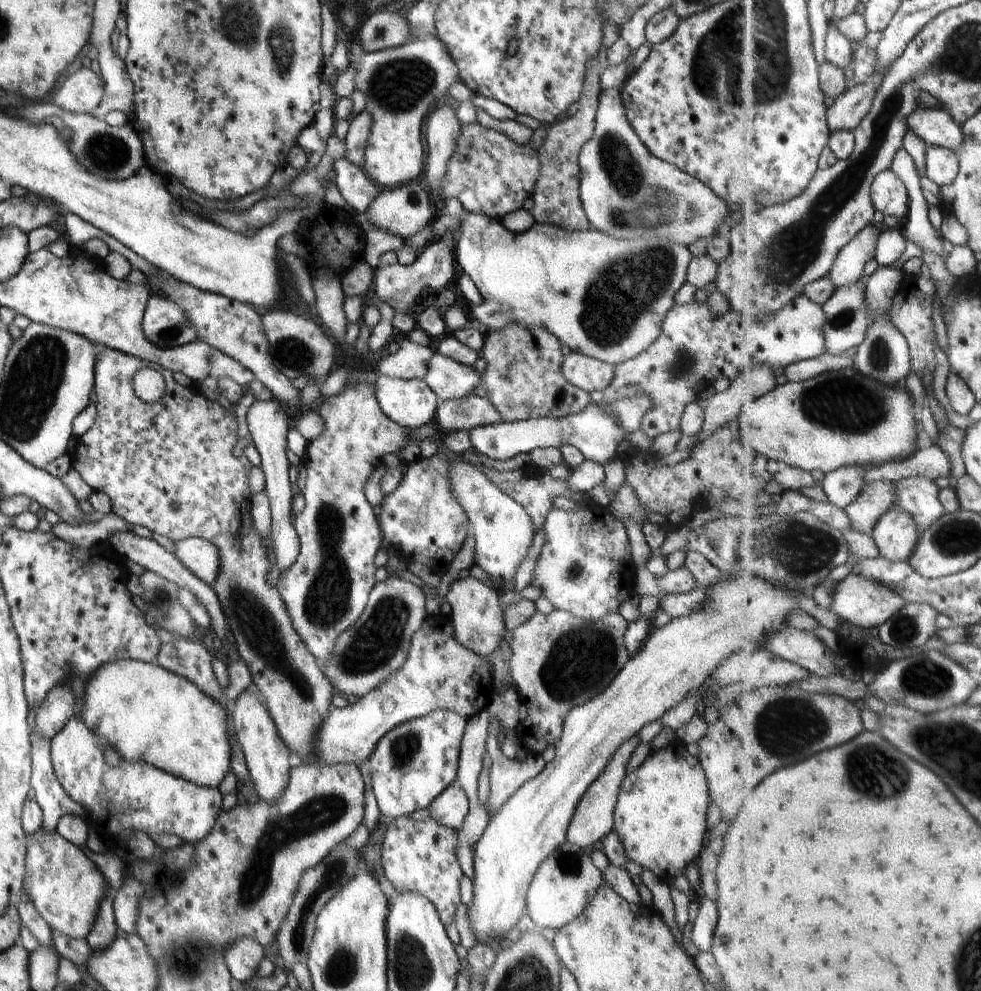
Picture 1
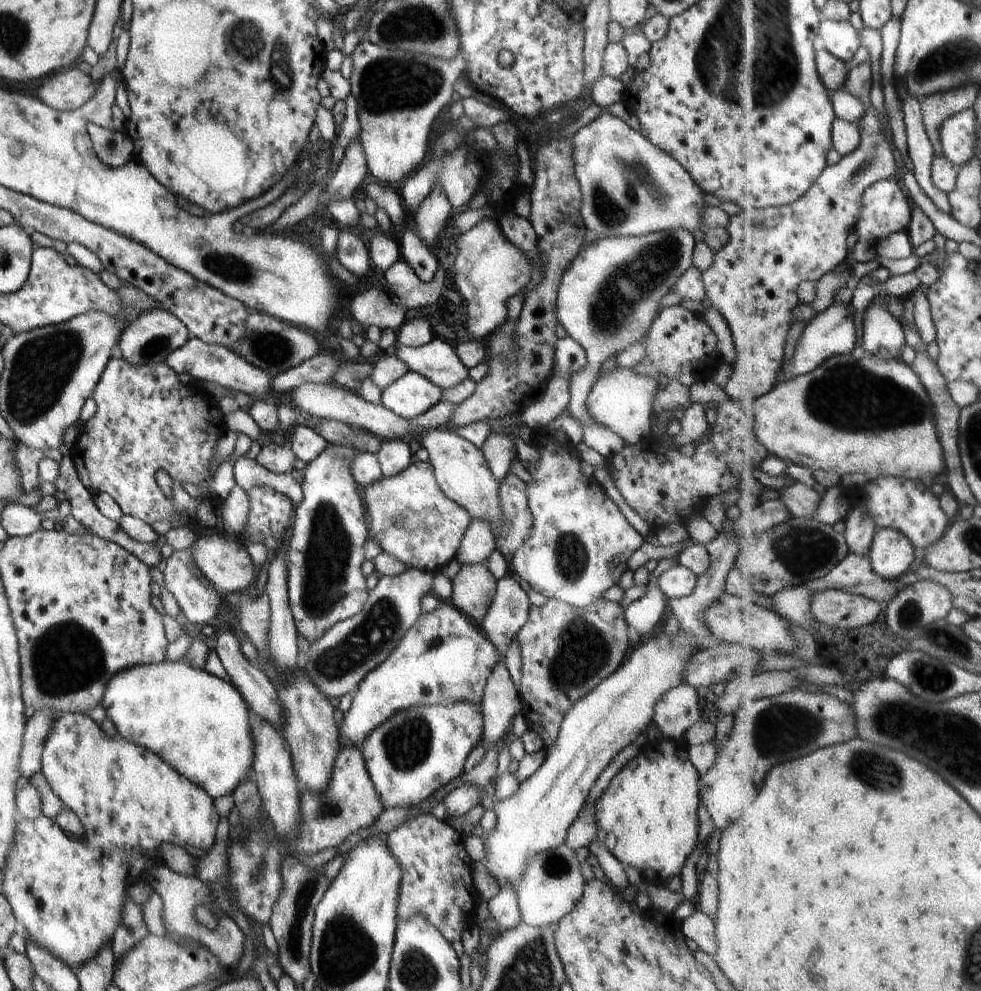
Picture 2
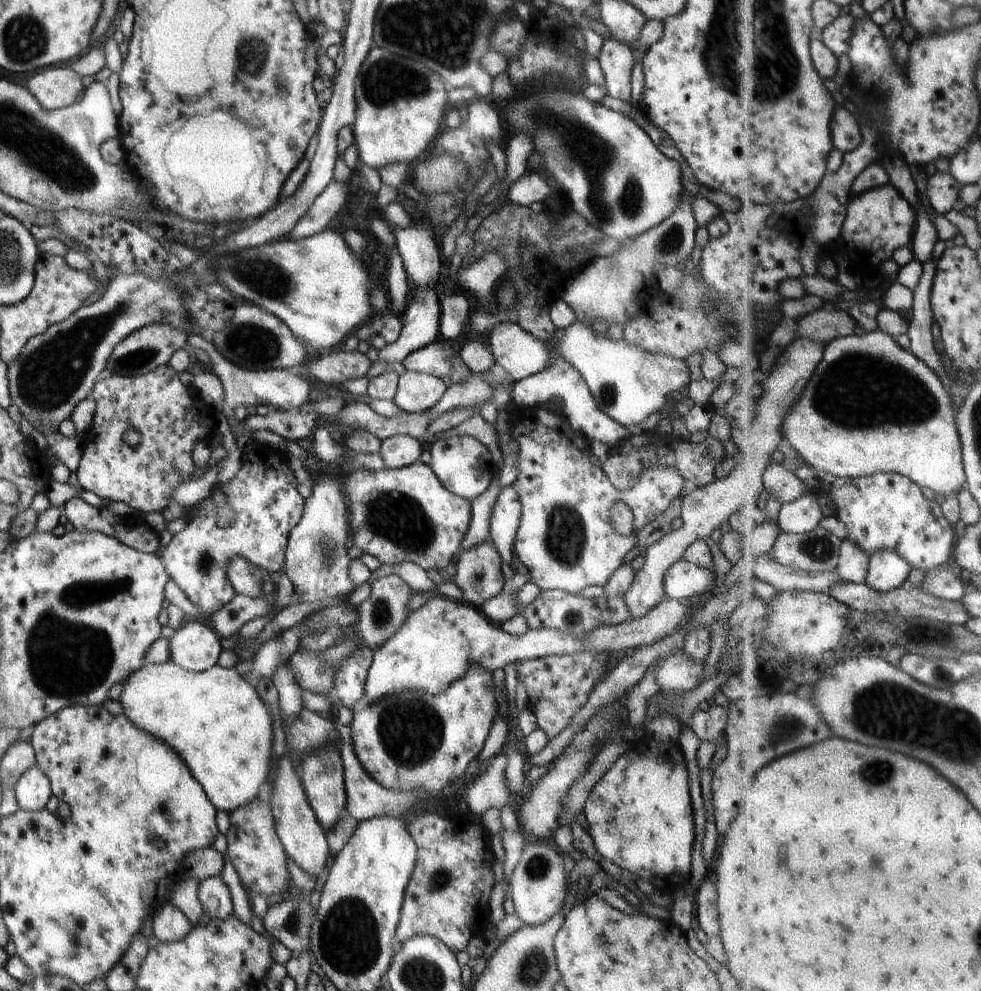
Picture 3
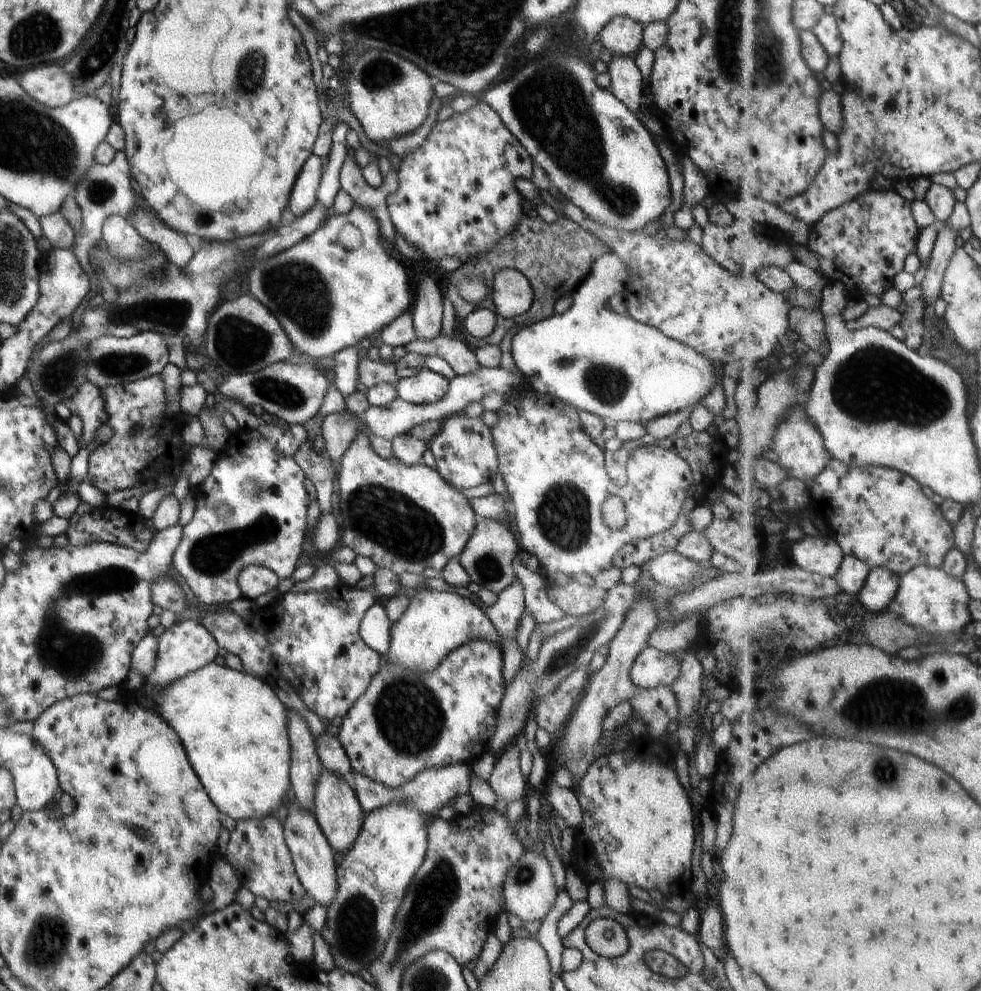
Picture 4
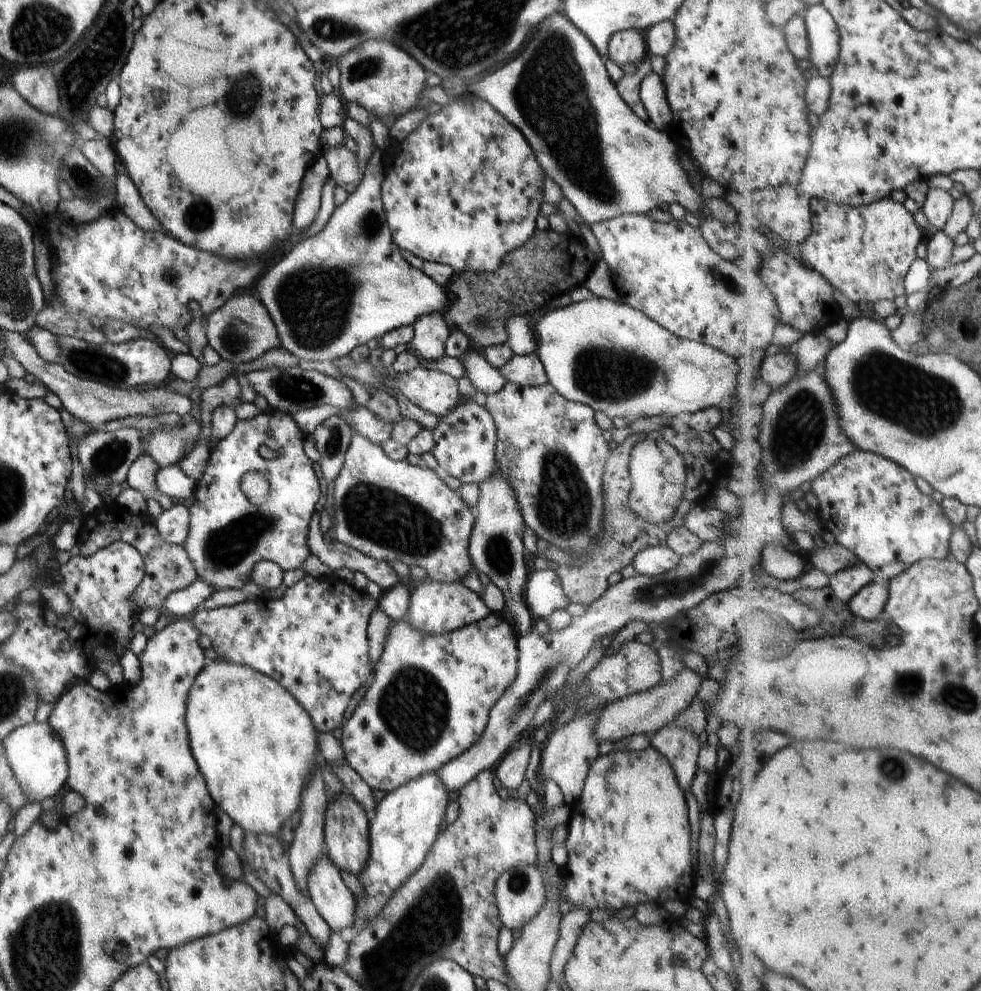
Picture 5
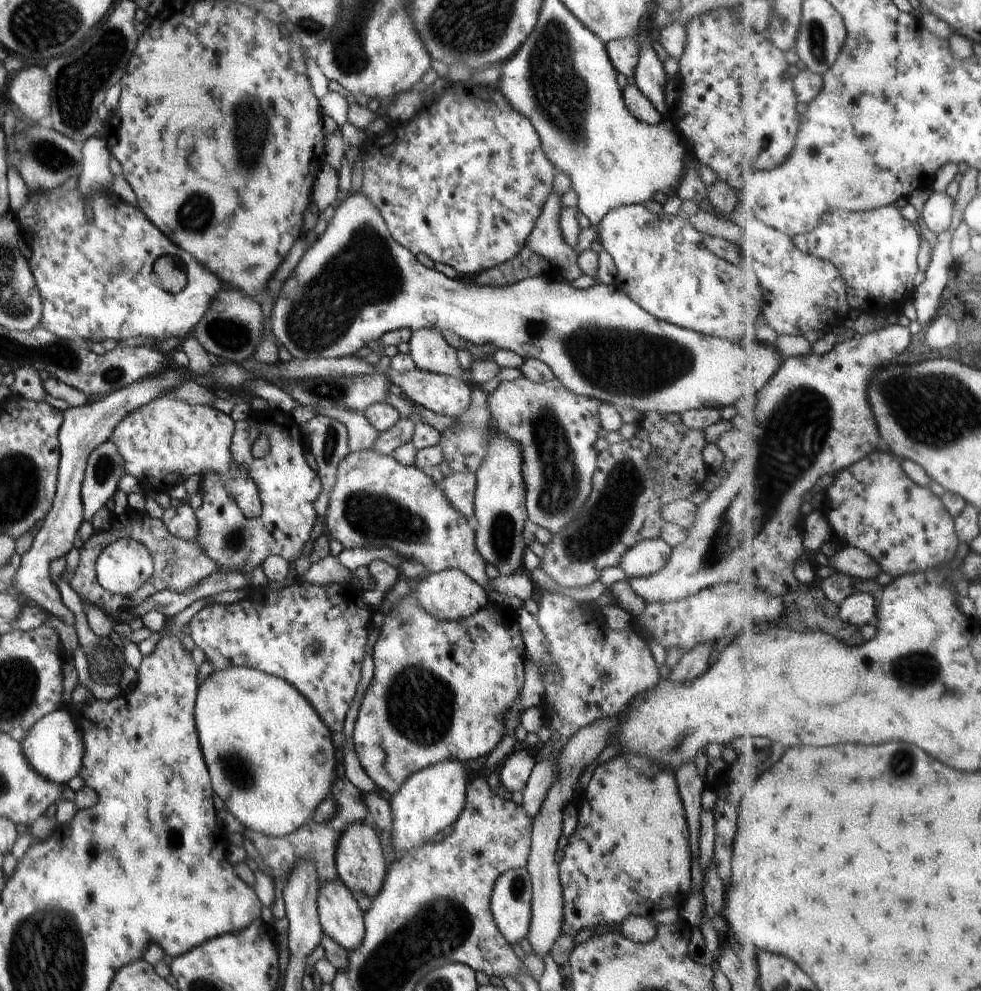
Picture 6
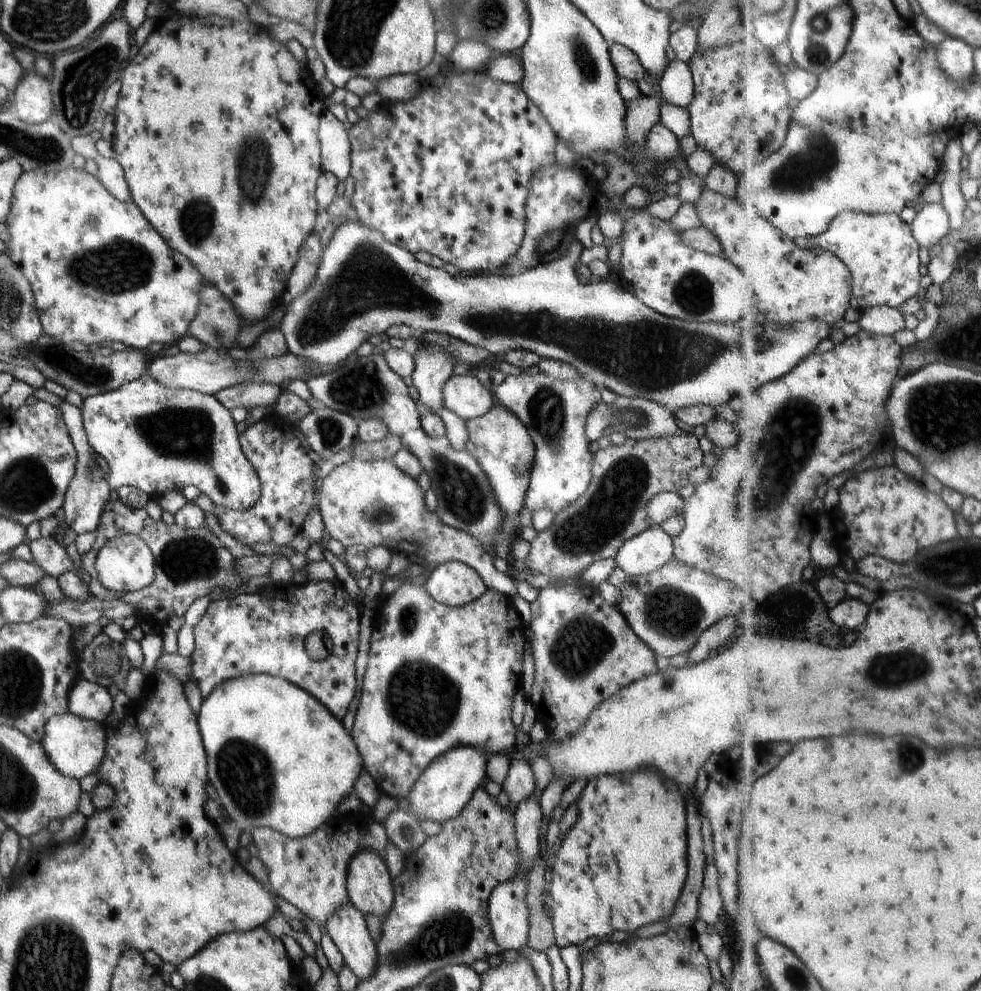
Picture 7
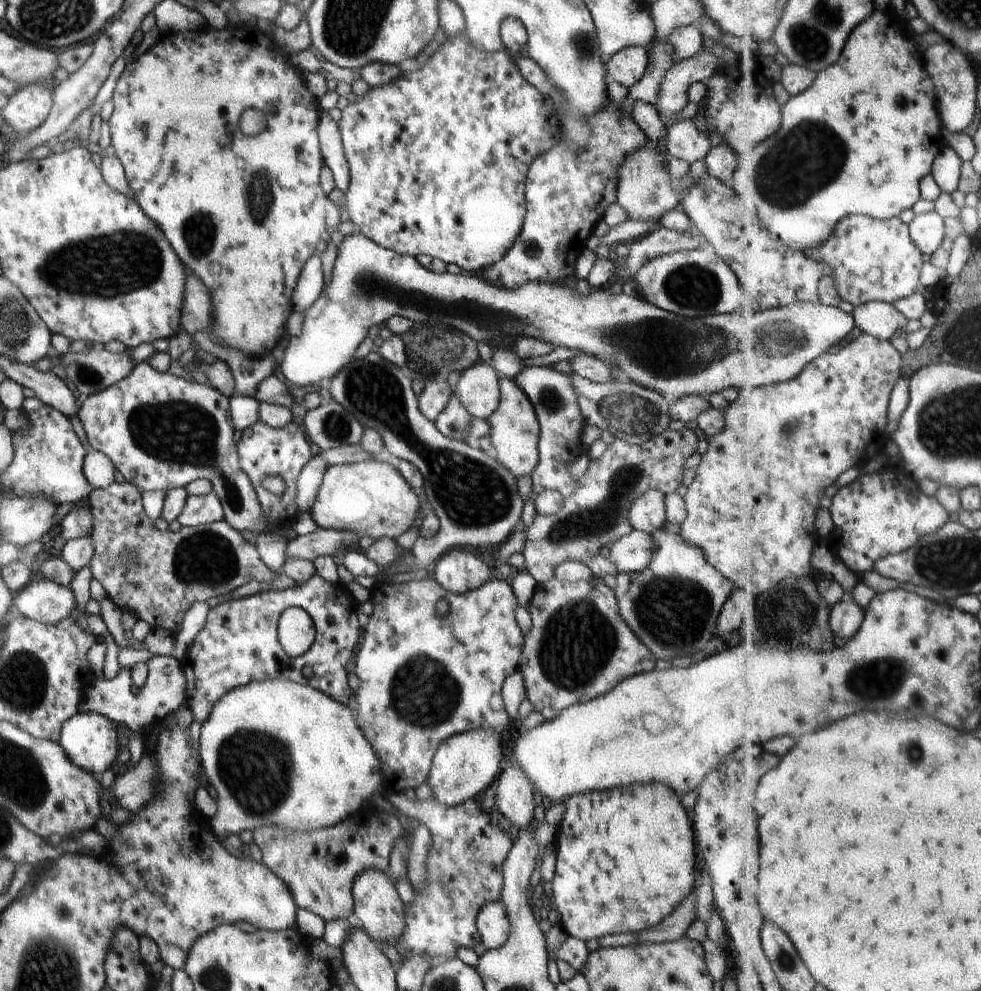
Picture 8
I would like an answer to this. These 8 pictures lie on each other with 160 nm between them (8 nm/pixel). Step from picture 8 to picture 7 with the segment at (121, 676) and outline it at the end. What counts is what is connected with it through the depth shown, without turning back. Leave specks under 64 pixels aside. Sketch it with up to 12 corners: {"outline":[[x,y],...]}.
{"outline":[[78,678],[69,712],[101,724],[111,714],[108,688]]}

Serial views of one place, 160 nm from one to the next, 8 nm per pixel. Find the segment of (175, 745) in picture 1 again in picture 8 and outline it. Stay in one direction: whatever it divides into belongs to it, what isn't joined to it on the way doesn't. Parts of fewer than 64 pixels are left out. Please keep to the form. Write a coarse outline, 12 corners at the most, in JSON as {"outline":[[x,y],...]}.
{"outline":[[289,680],[201,724],[217,837],[334,826],[382,791],[348,707]]}

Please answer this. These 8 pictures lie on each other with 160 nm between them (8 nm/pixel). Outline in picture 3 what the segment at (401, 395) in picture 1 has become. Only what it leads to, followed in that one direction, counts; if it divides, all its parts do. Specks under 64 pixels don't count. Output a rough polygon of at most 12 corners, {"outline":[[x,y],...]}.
{"outline":[[407,371],[393,399],[404,413],[432,408],[446,392],[442,379]]}

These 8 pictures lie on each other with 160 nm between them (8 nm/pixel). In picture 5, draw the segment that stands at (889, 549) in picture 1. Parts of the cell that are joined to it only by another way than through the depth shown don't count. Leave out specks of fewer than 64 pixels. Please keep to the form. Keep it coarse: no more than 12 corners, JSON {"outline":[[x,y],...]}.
{"outline":[[874,582],[848,605],[853,615],[878,621],[890,601],[888,584]]}

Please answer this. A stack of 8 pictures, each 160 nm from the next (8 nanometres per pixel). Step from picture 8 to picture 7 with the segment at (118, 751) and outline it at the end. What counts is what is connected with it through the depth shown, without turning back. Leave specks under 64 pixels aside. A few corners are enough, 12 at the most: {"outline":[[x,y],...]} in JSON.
{"outline":[[64,713],[39,742],[60,774],[80,780],[104,758],[104,724]]}

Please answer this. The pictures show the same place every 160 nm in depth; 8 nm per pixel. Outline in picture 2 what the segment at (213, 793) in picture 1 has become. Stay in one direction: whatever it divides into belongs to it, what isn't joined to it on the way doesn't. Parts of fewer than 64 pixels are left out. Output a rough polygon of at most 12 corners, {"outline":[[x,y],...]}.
{"outline":[[82,713],[41,772],[83,838],[16,819],[2,894],[79,969],[161,843],[207,852],[212,799]]}

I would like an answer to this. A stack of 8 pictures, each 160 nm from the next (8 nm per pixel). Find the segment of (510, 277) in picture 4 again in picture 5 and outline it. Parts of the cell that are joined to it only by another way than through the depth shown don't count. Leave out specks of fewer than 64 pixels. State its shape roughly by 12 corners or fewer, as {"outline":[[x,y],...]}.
{"outline":[[457,97],[384,153],[391,239],[497,273],[537,230],[524,134]]}

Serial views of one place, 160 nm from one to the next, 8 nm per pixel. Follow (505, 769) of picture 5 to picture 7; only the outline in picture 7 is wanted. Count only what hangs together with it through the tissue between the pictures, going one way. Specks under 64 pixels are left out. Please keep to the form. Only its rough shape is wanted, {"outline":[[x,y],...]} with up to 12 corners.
{"outline":[[510,759],[501,788],[517,805],[538,789],[529,763]]}

